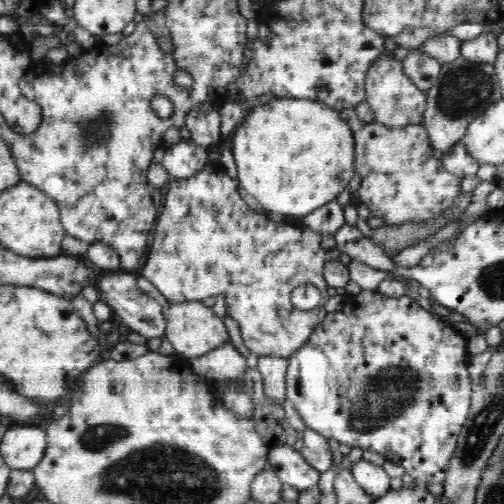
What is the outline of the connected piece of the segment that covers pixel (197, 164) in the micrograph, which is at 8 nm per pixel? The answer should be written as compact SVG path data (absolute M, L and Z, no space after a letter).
M181 140L165 148L161 163L171 177L185 179L209 164L209 148Z

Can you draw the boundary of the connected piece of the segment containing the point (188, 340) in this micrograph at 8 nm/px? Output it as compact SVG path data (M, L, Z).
M188 301L180 304L163 305L162 312L166 320L165 339L172 344L176 354L187 359L205 356L220 348L224 343L230 343L224 318L214 313L213 307L205 306L202 301Z

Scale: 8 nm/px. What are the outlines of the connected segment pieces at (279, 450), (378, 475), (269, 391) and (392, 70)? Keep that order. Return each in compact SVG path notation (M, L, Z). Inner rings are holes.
M273 446L268 451L267 461L284 484L290 484L300 492L319 484L321 473L310 466L294 447Z
M361 459L353 464L351 473L356 482L363 487L364 492L372 499L385 495L391 489L391 478L383 466L376 466L372 462Z
M262 356L259 358L257 370L262 375L266 395L282 405L287 399L286 373L289 362L287 358L280 356Z
M394 54L380 55L368 69L365 78L365 100L370 103L372 112L374 113L375 122L390 129L402 128L410 126L410 124L420 124L426 108L427 96L426 92L420 90L404 72L402 61L397 60Z

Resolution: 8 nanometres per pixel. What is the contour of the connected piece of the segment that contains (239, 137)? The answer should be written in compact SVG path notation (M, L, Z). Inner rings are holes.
M286 97L273 99L245 111L242 124L236 127L232 138L232 154L237 166L240 186L254 196L264 210L300 217L336 198L355 174L355 140L352 129L336 109L319 101Z

